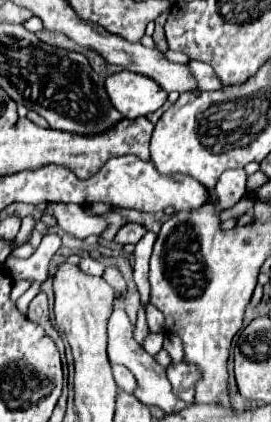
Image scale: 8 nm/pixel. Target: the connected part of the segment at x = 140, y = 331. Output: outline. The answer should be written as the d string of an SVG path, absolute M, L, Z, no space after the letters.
M139 310L139 316L137 316L137 324L135 324L135 340L141 344L143 338L149 334L149 328L147 328L147 322L145 322L145 312Z

